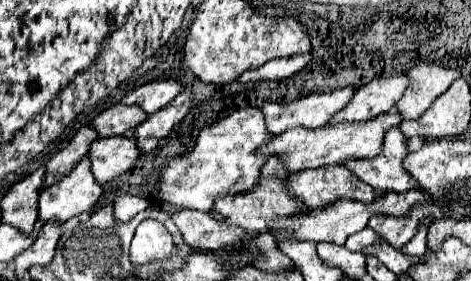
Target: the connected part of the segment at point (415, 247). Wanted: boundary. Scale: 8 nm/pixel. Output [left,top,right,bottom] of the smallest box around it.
[400,222,428,256]

